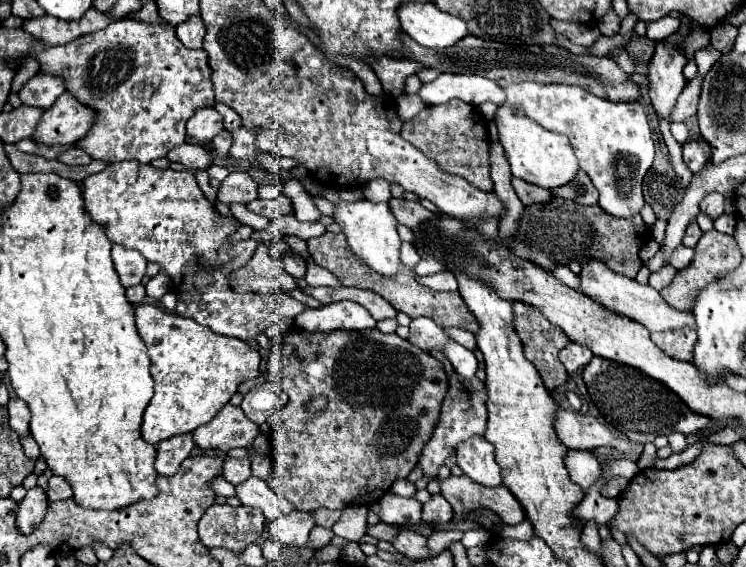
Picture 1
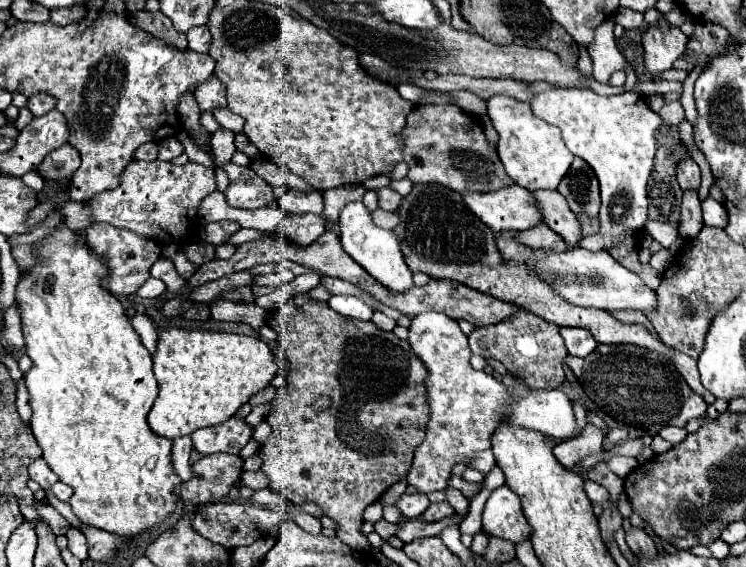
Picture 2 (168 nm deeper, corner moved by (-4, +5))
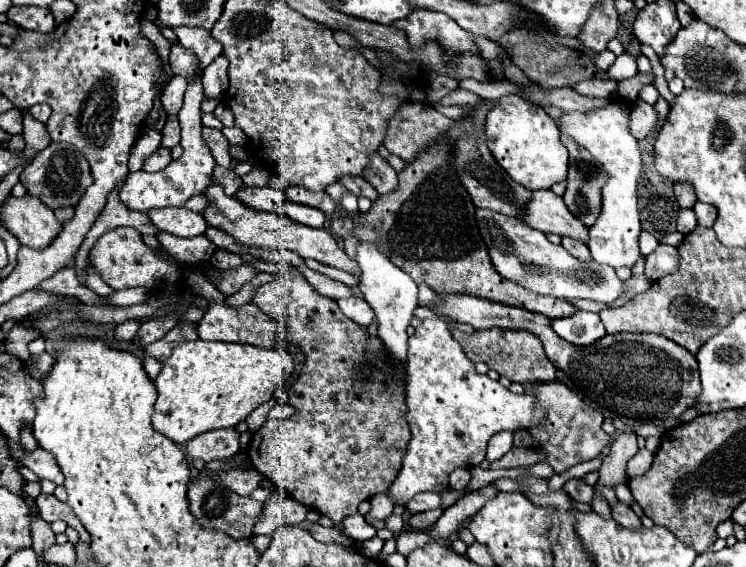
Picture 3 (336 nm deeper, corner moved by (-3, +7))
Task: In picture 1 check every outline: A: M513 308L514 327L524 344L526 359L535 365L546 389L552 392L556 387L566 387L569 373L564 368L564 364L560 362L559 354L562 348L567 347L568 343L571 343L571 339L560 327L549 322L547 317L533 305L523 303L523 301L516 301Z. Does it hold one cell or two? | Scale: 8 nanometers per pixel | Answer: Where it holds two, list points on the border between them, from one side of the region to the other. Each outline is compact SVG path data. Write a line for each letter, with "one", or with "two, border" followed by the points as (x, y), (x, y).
A: one

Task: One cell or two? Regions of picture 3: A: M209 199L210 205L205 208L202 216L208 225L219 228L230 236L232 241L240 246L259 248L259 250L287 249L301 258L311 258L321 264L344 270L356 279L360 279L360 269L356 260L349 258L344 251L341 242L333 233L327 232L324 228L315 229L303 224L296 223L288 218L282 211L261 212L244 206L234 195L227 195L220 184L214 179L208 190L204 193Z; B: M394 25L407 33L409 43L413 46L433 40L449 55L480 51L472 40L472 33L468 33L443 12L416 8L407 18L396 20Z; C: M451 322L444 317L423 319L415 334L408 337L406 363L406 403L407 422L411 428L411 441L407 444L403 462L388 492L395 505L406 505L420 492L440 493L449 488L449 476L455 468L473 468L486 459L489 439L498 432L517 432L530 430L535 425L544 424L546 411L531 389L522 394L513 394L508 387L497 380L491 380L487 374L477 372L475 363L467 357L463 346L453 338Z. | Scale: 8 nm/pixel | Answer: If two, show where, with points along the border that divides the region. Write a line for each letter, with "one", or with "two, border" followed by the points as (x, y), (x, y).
A: one
B: one
C: one

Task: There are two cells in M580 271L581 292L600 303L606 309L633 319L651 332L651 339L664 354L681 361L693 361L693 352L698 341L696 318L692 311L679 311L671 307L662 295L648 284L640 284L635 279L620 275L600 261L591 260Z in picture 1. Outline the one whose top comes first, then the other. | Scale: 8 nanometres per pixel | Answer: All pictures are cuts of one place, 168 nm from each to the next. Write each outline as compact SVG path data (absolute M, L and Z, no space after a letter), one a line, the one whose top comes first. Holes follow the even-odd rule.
M591 260L580 271L581 292L600 303L606 309L633 319L644 325L648 332L666 332L672 330L697 330L696 318L692 311L679 311L671 307L662 295L648 284L640 284L635 279L620 275L600 261Z
M672 330L651 332L651 339L664 354L681 361L693 361L693 352L698 341L697 330Z

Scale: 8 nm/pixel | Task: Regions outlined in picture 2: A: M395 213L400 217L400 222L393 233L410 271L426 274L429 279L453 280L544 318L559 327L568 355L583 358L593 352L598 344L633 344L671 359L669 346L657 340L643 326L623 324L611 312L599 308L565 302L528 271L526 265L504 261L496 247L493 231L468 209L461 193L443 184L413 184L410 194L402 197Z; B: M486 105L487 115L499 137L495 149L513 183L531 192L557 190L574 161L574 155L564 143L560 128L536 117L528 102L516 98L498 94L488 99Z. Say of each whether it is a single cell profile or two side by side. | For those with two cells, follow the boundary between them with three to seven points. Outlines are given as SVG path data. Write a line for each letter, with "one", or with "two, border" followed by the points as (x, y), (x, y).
A: two, border (559, 327), (587, 327), (598, 343)
B: one

